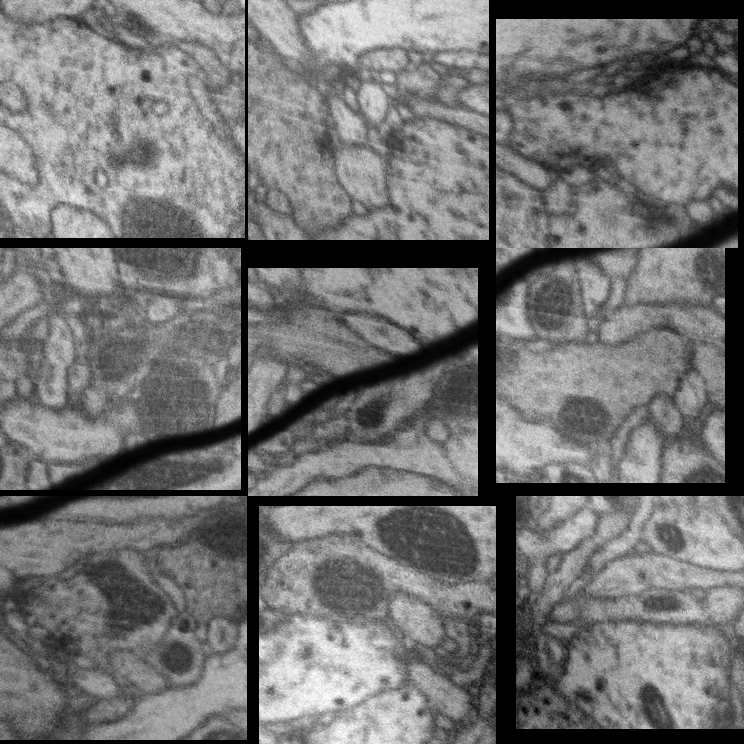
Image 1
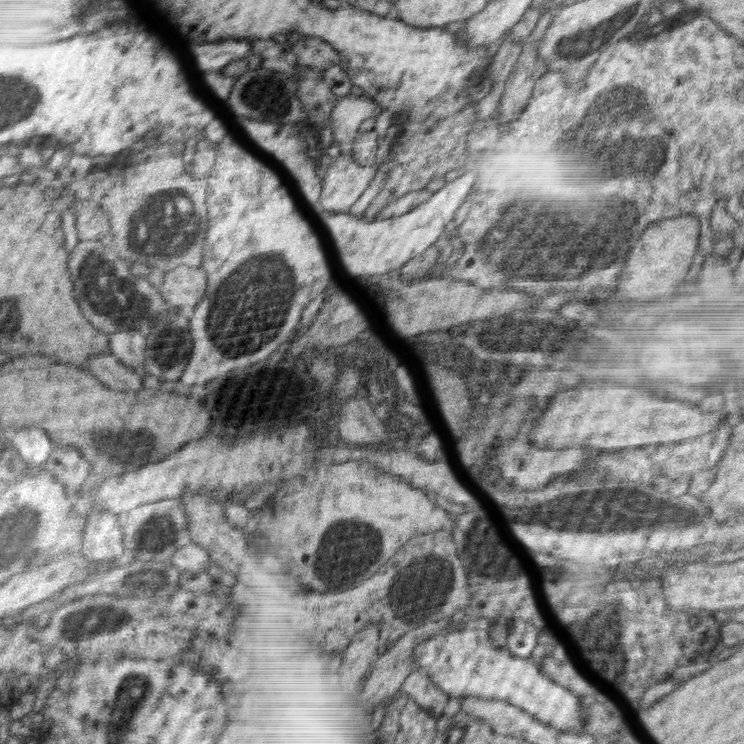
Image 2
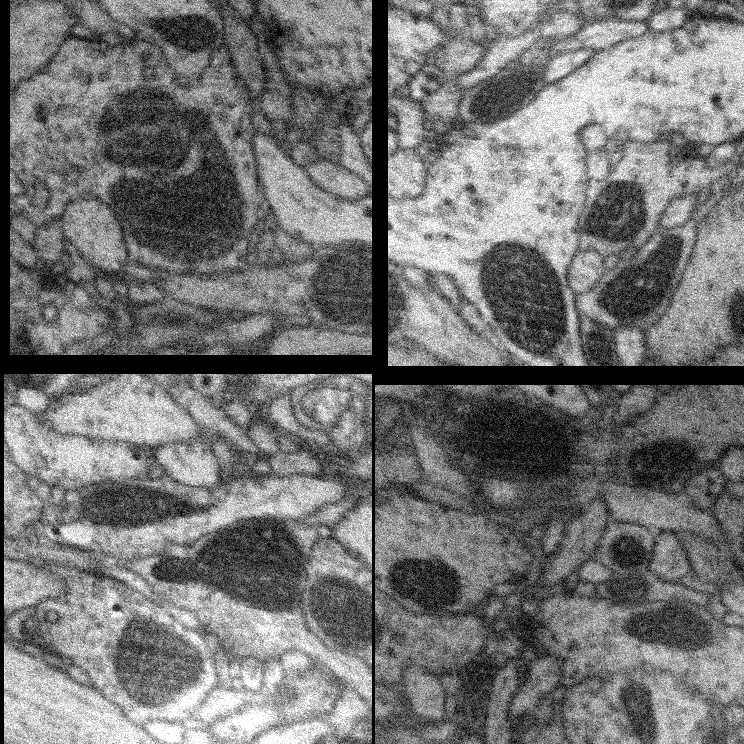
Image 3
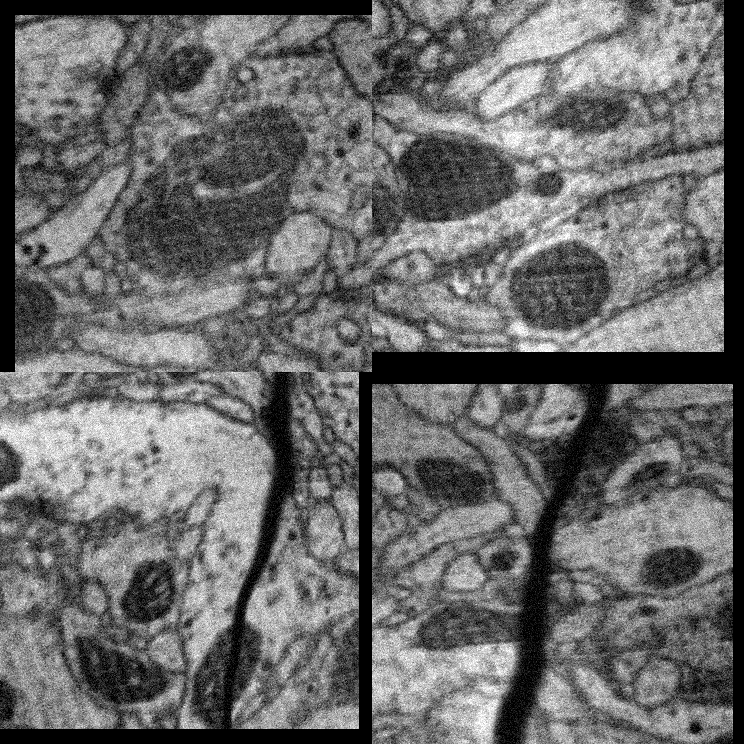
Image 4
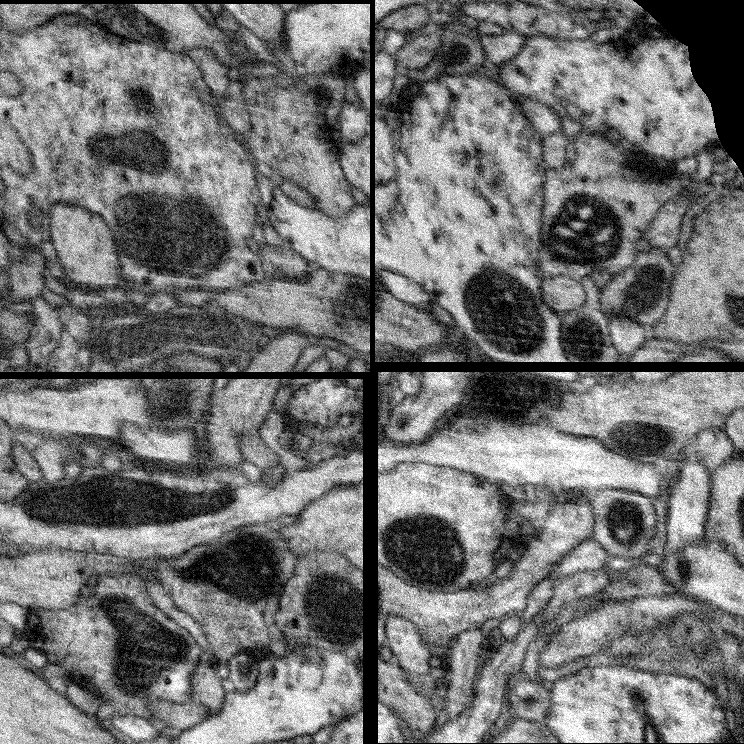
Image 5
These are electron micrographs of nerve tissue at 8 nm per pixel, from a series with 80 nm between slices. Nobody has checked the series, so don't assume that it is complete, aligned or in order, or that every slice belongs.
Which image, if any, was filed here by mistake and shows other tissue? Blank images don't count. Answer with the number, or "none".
none

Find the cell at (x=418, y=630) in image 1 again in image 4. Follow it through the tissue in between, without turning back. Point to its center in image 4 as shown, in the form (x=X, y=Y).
(x=657, y=681)

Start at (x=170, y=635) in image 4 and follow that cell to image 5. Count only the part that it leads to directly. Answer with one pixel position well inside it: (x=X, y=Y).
(x=563, y=293)

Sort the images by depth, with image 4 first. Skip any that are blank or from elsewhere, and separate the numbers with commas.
4, 3, 2, 5, 1

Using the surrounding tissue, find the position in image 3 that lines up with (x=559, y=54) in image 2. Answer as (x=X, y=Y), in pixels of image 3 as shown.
(x=205, y=32)

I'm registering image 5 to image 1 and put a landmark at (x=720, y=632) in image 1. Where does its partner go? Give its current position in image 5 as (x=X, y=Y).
(x=726, y=677)

